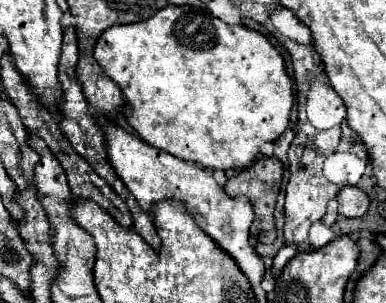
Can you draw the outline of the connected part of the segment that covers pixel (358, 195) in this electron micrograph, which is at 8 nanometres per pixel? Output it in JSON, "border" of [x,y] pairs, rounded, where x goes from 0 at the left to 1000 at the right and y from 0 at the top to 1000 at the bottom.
{"border":[[[891,614],[876,647],[876,700],[896,719],[933,719],[959,680],[959,653],[927,614]]]}

